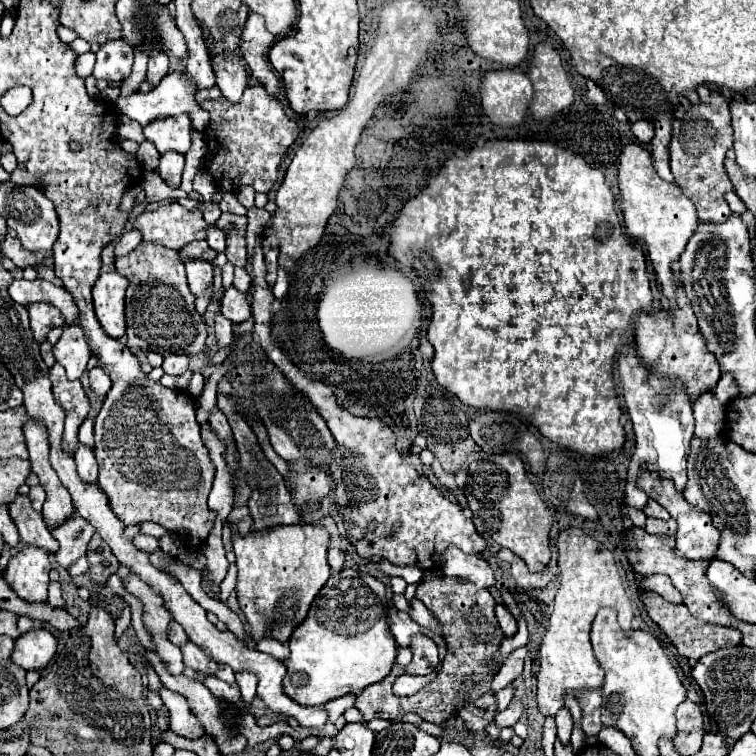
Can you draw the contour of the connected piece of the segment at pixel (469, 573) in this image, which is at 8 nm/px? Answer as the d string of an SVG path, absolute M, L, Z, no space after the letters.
M450 545L442 553L442 573L446 577L464 577L472 581L478 589L494 587L494 573L490 565L478 555L466 555L458 547Z

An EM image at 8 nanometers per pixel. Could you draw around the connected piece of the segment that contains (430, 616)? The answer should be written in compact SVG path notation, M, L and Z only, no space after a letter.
M414 599L410 605L412 605L410 617L412 617L412 619L416 619L416 621L418 621L418 625L422 625L422 627L426 627L426 629L430 629L430 631L438 633L438 635L442 635L442 623L434 617L434 613L432 613L432 611L428 611L428 609L426 609L426 605L424 605L422 601Z

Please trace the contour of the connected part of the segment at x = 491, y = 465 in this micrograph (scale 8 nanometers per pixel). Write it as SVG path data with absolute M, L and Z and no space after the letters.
M498 455L496 459L478 459L468 465L468 481L464 487L468 507L472 509L472 519L476 531L492 539L504 549L524 559L530 571L542 571L550 561L548 533L552 527L552 513L538 495L536 487L530 483L524 463L518 455Z

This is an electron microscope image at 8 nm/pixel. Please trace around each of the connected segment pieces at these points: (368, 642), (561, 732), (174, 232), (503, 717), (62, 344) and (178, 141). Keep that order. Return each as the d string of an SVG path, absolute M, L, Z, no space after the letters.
M342 569L340 573L334 573L316 595L304 625L300 625L290 637L290 657L284 661L284 693L300 701L300 705L324 705L346 693L358 695L364 687L382 681L390 673L397 655L396 641L386 623L388 605L386 585L370 573L360 569Z
M564 707L560 713L556 713L556 727L558 727L558 739L568 745L570 743L570 733L572 733L572 717L570 711Z
M178 203L162 205L158 211L142 211L134 217L134 229L142 233L142 241L172 249L182 249L190 241L204 239L206 227L200 209L186 211Z
M512 701L504 711L500 711L496 717L494 717L494 723L498 727L512 727L522 715L522 703L520 701Z
M80 325L64 327L60 341L54 345L54 355L56 361L64 365L66 375L70 379L78 379L86 371L86 363L92 355L84 337L84 329Z
M172 117L168 121L156 121L156 125L146 125L144 135L160 155L176 151L186 155L190 149L190 121L188 117Z

